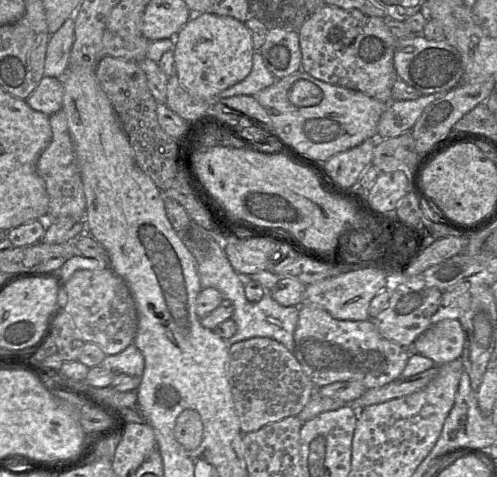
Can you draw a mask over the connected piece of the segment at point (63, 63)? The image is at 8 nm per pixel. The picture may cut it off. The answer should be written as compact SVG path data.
M74 17L68 18L62 26L50 36L44 76L61 79L69 65L70 53L75 41Z

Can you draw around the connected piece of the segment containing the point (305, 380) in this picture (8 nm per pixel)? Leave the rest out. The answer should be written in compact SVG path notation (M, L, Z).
M254 337L229 345L228 381L243 433L297 416L314 392L314 384L292 352L271 338Z

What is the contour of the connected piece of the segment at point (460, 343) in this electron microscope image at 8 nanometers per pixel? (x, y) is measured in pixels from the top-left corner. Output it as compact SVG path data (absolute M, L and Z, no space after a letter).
M443 320L428 328L413 342L411 352L443 365L460 359L465 344L465 332L458 320Z

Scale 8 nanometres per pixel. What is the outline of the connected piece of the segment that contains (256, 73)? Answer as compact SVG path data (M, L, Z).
M260 50L254 52L253 67L250 74L241 82L225 89L218 95L218 99L238 95L253 96L255 93L273 85L277 78L267 69Z

